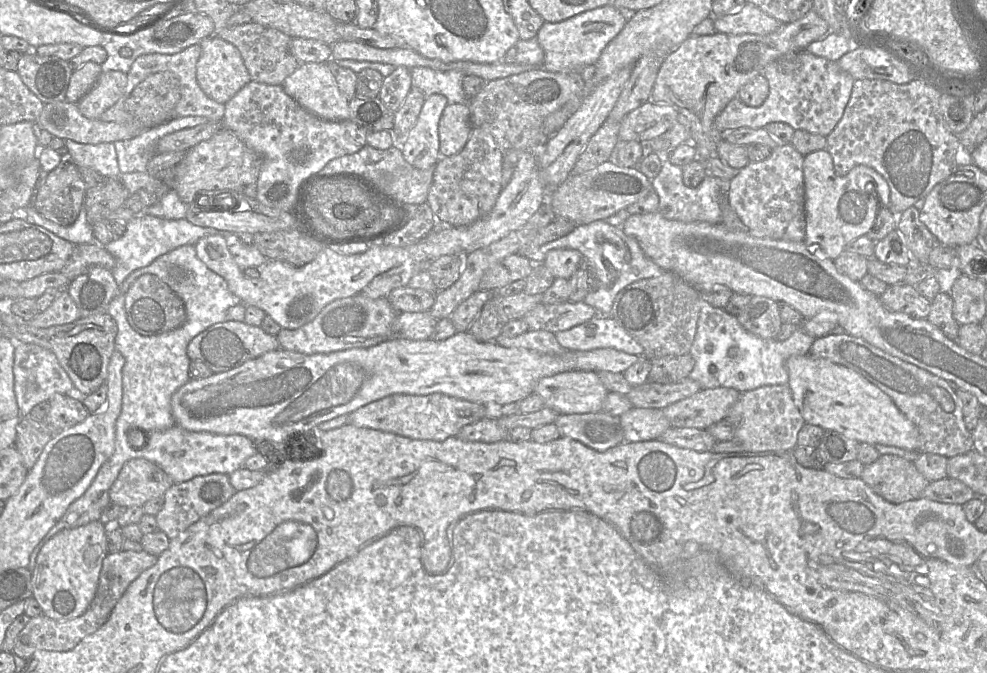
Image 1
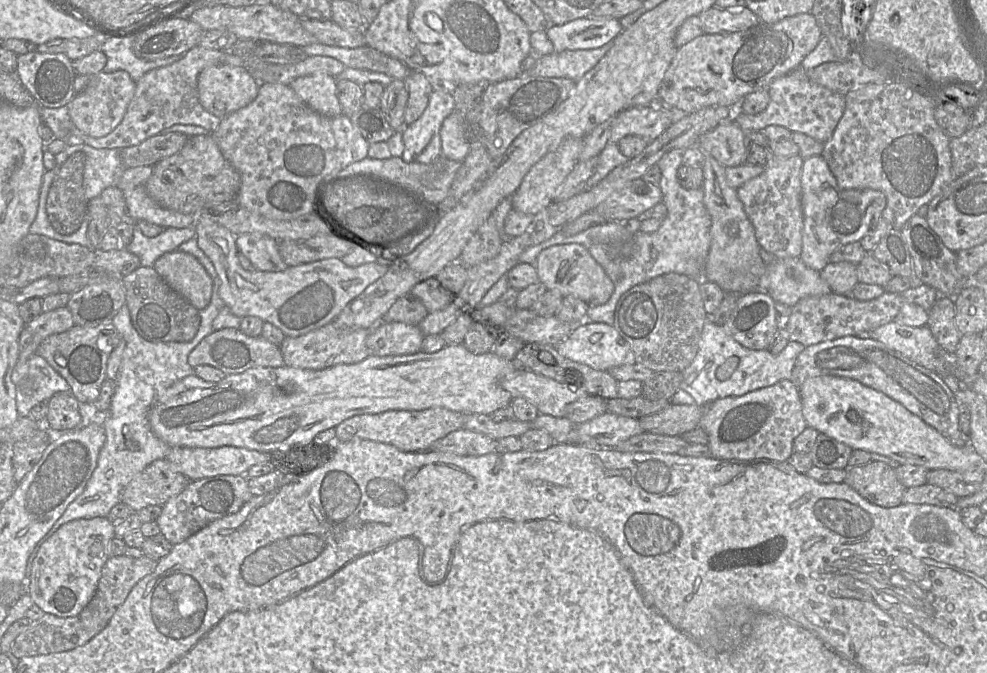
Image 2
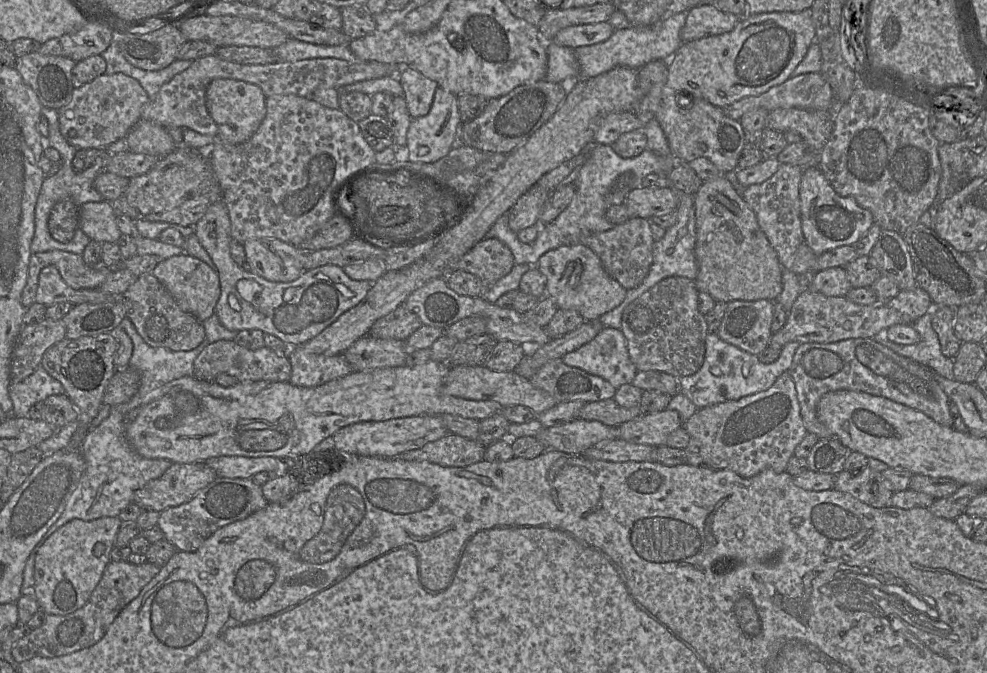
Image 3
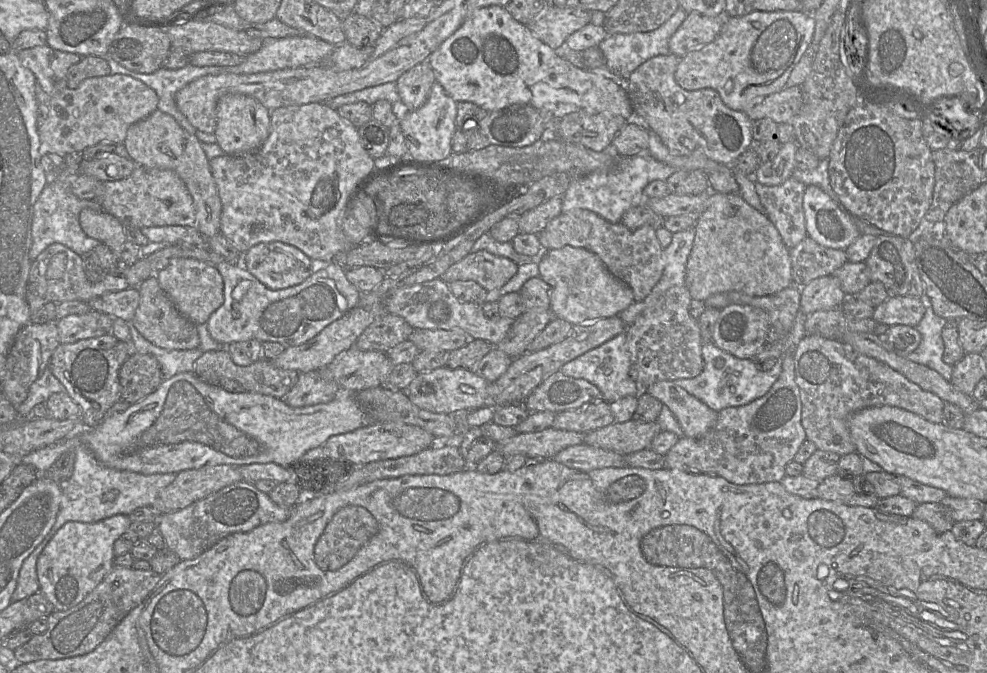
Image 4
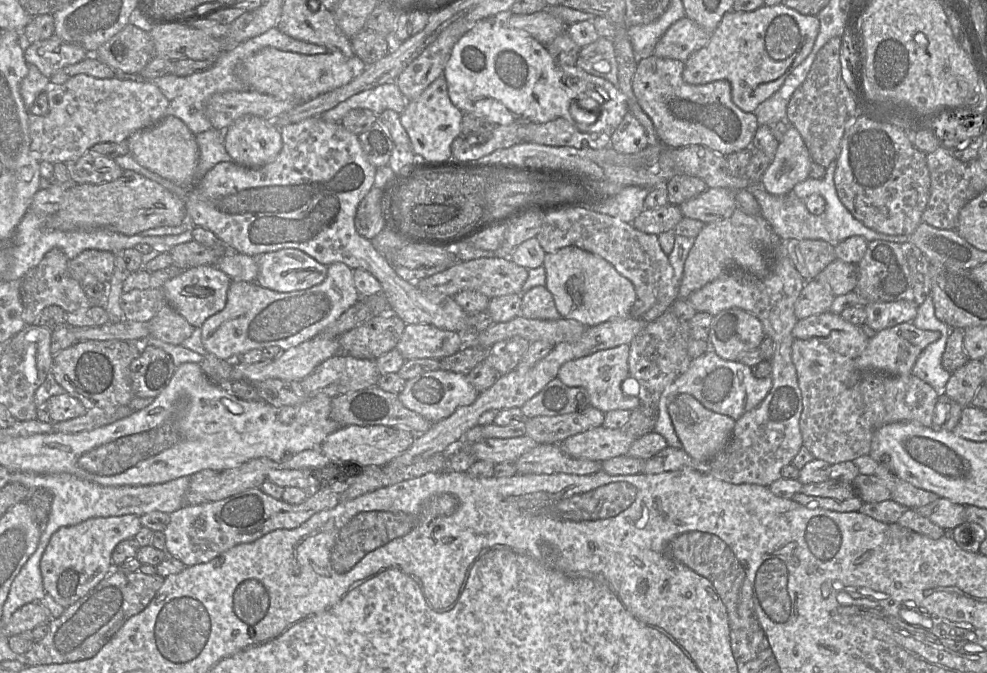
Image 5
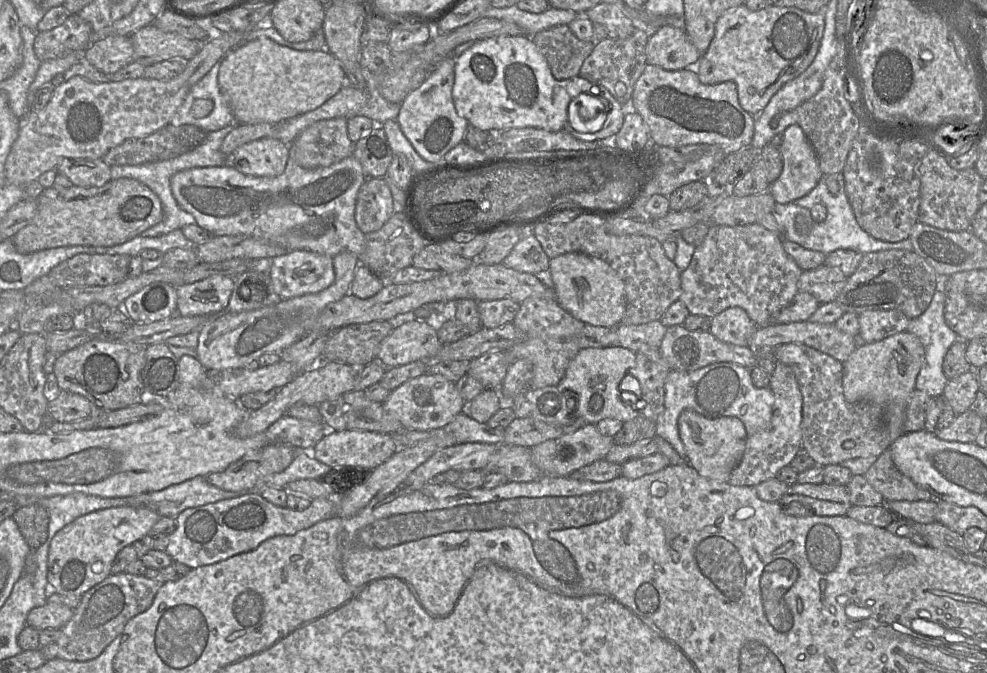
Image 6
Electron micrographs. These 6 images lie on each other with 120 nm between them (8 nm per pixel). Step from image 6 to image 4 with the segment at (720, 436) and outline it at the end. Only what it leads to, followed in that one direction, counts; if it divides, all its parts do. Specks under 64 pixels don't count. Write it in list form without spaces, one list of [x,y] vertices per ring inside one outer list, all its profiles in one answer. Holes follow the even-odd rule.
[[[658,381],[644,391],[671,410],[686,437],[698,438],[704,435],[717,421],[718,412],[676,385],[674,381]]]

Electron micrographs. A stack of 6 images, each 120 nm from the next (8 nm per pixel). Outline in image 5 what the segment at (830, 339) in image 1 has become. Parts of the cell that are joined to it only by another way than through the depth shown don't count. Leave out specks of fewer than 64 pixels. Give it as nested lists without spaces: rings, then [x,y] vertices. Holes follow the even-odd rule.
[[[794,339],[791,358],[796,368],[802,396],[802,413],[799,424],[803,446],[816,459],[824,460],[832,465],[868,455],[874,432],[886,424],[914,422],[925,427],[932,426],[934,410],[940,395],[929,384],[912,373],[888,375],[880,372],[860,372],[856,370],[854,359],[831,350],[817,339]]]

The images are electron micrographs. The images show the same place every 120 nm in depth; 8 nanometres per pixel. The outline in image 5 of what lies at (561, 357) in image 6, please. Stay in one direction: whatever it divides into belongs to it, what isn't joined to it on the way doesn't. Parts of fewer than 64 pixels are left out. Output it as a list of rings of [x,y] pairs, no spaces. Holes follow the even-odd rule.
[[[536,286],[521,294],[520,315],[529,319],[558,320],[561,318],[553,296],[545,286]]]

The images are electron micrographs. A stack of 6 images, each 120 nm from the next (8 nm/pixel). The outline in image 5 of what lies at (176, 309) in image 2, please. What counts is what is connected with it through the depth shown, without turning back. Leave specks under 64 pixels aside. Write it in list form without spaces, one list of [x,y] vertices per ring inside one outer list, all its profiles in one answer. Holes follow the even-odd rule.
[[[168,303],[148,322],[148,326],[150,336],[174,345],[181,345],[194,330],[194,327]]]

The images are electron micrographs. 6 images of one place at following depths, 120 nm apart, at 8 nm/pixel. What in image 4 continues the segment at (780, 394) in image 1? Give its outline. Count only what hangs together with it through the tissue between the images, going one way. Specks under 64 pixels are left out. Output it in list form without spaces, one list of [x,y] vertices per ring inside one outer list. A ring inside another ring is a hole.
[[[786,351],[780,376],[765,395],[743,406],[722,409],[715,425],[698,438],[680,437],[664,455],[665,468],[716,475],[739,485],[780,482],[786,476],[786,465],[806,440],[801,411],[793,353]]]

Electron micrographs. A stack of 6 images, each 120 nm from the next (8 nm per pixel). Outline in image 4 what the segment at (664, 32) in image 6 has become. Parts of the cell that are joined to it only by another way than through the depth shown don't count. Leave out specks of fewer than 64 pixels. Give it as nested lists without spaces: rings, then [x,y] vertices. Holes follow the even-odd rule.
[[[699,12],[688,13],[686,19],[669,39],[670,53],[682,58],[687,53],[716,39],[723,25],[724,14],[710,17]]]

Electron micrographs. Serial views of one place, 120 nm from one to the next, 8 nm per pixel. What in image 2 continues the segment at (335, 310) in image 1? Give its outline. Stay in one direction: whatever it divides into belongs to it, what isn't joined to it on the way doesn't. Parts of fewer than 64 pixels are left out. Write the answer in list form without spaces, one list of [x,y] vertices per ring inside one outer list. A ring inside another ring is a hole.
[[[332,323],[308,332],[307,334],[286,336],[279,346],[285,365],[300,369],[323,370],[340,364],[355,364],[367,358],[369,350],[366,339],[371,329],[342,330]]]

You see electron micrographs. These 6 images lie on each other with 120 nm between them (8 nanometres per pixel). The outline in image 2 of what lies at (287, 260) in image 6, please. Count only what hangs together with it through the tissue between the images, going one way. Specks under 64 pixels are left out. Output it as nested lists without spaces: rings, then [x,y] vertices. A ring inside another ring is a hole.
[[[244,233],[235,237],[237,251],[257,270],[280,272],[288,267],[280,256],[277,240],[260,233]]]

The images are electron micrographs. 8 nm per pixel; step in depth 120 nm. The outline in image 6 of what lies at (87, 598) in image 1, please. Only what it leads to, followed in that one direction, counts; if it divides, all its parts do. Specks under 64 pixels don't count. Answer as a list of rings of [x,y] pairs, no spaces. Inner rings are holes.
[[[120,506],[85,514],[61,528],[51,540],[48,550],[47,580],[50,592],[81,597],[111,574],[117,553],[149,534],[160,517],[146,507]]]

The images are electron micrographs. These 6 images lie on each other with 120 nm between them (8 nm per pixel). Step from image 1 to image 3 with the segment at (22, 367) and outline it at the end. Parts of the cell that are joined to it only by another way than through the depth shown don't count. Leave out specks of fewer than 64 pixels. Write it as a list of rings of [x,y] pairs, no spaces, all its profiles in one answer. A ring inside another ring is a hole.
[[[42,365],[21,382],[13,382],[9,386],[12,400],[12,416],[28,417],[30,408],[38,402],[43,402],[51,395],[65,394],[63,385],[50,376]]]

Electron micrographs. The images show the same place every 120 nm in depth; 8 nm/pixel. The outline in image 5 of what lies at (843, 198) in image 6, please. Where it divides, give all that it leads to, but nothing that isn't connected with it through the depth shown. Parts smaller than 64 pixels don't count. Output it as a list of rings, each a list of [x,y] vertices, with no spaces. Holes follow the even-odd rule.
[[[836,161],[830,163],[822,179],[807,178],[796,184],[793,190],[784,196],[769,194],[761,184],[751,184],[748,190],[757,200],[761,208],[761,216],[771,225],[773,231],[782,241],[790,239],[823,240],[833,246],[852,236],[863,236],[868,242],[885,240],[895,243],[911,242],[911,235],[888,235],[866,227],[862,222],[853,217],[838,197],[834,183]],[[812,195],[821,195],[826,201],[826,209],[821,215],[813,215],[807,209],[804,200]]]

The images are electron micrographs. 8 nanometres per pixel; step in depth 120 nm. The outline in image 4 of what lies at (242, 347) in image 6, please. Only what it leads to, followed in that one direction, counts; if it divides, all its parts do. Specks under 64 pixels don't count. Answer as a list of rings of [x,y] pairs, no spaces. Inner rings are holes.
[[[224,259],[215,267],[223,278],[224,302],[207,324],[211,337],[223,345],[251,339],[278,342],[285,348],[301,345],[355,308],[362,297],[347,279],[346,269],[337,263],[318,264],[318,269],[305,281],[280,290],[265,286],[241,263]]]

